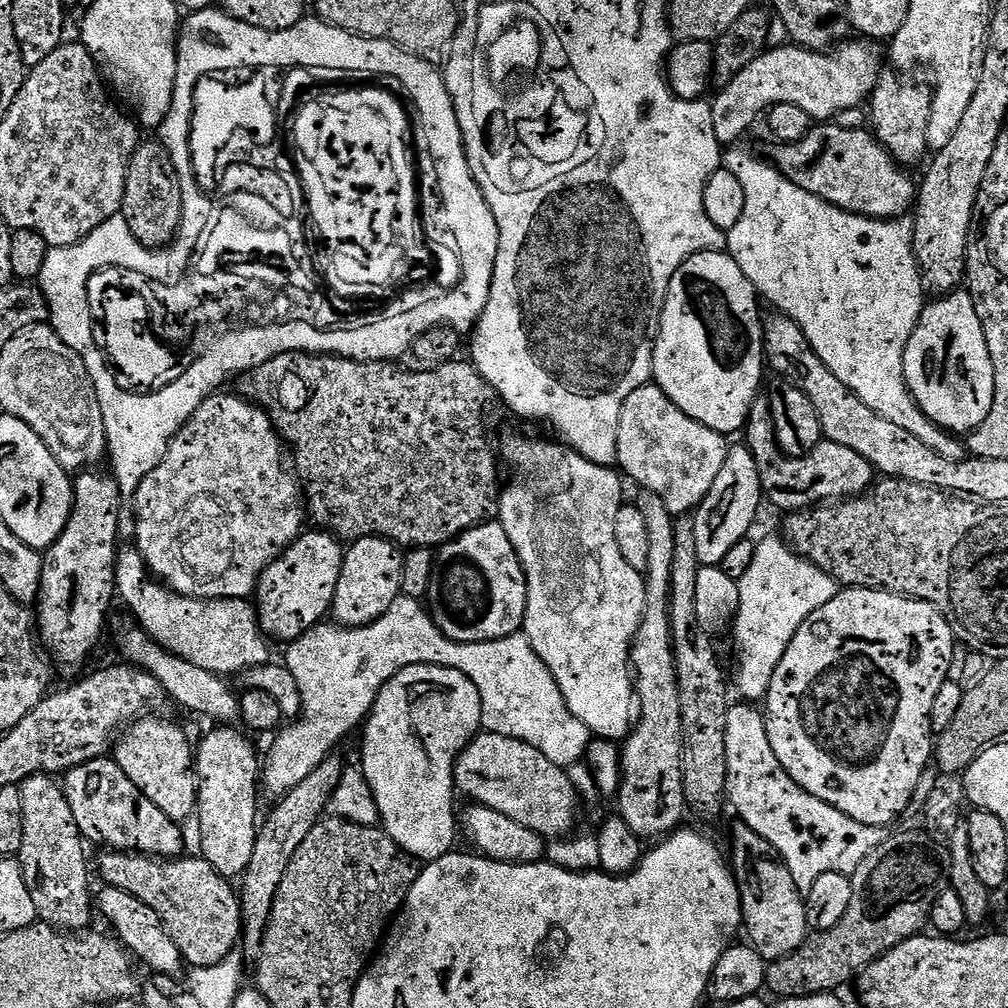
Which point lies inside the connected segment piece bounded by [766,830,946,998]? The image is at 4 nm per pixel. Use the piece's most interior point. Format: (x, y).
(895, 887)

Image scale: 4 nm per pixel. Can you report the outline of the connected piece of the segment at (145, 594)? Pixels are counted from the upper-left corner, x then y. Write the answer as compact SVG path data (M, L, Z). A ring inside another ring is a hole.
M135 546L121 551L116 558L116 590L119 599L124 599L126 607L132 611L137 625L148 632L164 647L167 652L186 658L186 662L194 662L194 666L202 666L202 670L210 670L216 676L232 678L232 675L243 674L248 668L257 668L269 663L268 640L260 621L256 619L255 607L247 599L243 600L199 600L183 596L170 588L164 587L155 579L144 565L142 554Z

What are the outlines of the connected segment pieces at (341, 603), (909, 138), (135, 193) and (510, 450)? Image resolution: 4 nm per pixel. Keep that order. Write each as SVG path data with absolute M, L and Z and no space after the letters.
M367 536L351 541L344 553L331 619L342 628L364 628L382 618L382 614L390 610L394 598L402 595L400 587L404 558L405 553L397 545L390 540L383 540L381 536Z
M881 69L879 80L868 100L870 124L876 139L901 167L910 166L927 157L929 146L926 130L932 113L932 92L927 85L904 84L895 69Z
M141 143L126 170L126 190L120 211L130 231L146 248L167 249L184 222L184 199L174 162L163 143Z
M512 436L505 442L504 452L502 448L503 459L505 456L520 468L520 476L509 484L507 481L501 491L498 522L506 530L506 538L510 538L510 546L514 546L526 574L528 605L522 632L554 674L570 714L585 724L593 737L623 742L634 727L630 649L644 623L646 606L643 575L622 558L618 538L614 538L614 518L626 503L625 481L619 471L598 466L563 443L555 443Z

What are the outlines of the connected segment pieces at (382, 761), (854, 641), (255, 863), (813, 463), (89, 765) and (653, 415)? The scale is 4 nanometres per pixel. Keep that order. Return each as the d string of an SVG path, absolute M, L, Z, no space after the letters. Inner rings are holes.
M411 664L406 666L406 670L398 670L398 674L394 674L394 678L390 678L390 682L386 682L386 686L382 686L382 690L378 694L378 698L374 702L372 711L368 713L368 719L362 725L362 733L364 732L364 745L360 748L360 760L362 771L366 782L370 786L370 790L374 794L374 802L378 806L378 814L380 815L380 824L385 832L388 833L395 844L401 850L408 853L409 856L420 862L431 862L448 855L453 851L456 840L456 828L458 832L458 808L456 812L456 796L458 797L458 789L456 786L456 759L464 753L464 747L482 732L482 698L478 694L478 686L474 686L474 682L470 682L470 678L466 678L466 674L462 674L453 668L443 668L437 664Z
M844 588L837 591L836 596L830 598L826 606L822 606L822 610L814 610L814 614L810 614L810 618L806 618L806 622L798 626L798 634L794 634L790 646L786 646L786 654L782 654L782 662L778 662L778 670L774 670L774 678L770 678L770 690L762 701L766 735L786 774L802 790L836 807L855 822L880 828L888 828L892 823L895 825L909 805L915 786L933 759L934 733L930 726L930 709L934 707L934 694L938 694L938 690L942 690L942 686L950 678L951 672L948 671L952 668L952 655L956 648L958 649L958 641L953 636L946 618L933 604L928 604L925 600L911 600L908 596L898 596L874 588Z
M340 754L327 756L325 760L310 774L310 778L302 778L298 786L294 786L285 796L279 797L268 817L256 829L254 854L250 854L250 866L246 866L243 876L238 880L240 897L240 918L242 921L243 959L248 962L262 954L262 942L266 934L266 926L270 918L270 910L274 910L274 898L278 894L278 886L286 876L286 866L290 866L290 858L298 854L298 846L306 842L306 834L314 830L316 823L325 815L332 801L332 794L339 786L344 773L346 761Z
M767 395L757 396L752 404L747 432L746 443L750 454L754 454L754 462L758 462L758 478L764 491L764 500L776 508L785 508L785 513L823 505L829 498L862 496L873 487L872 464L866 462L862 454L854 454L854 450L849 450L846 446L821 442L808 456L785 456L776 440Z
M101 758L82 762L82 766L74 766L63 773L62 787L64 796L70 802L70 814L74 814L74 822L78 826L80 835L85 841L96 844L108 844L109 849L118 852L135 852L146 856L155 856L157 858L180 858L185 855L184 836L180 833L181 825L175 820L166 818L126 774L117 766L115 759Z
M649 382L634 390L622 406L616 464L629 481L640 484L636 486L645 492L658 494L666 502L668 512L688 514L699 508L710 486L714 486L722 462L726 462L730 444L724 440L727 440L725 433L710 430L678 410L657 384Z

